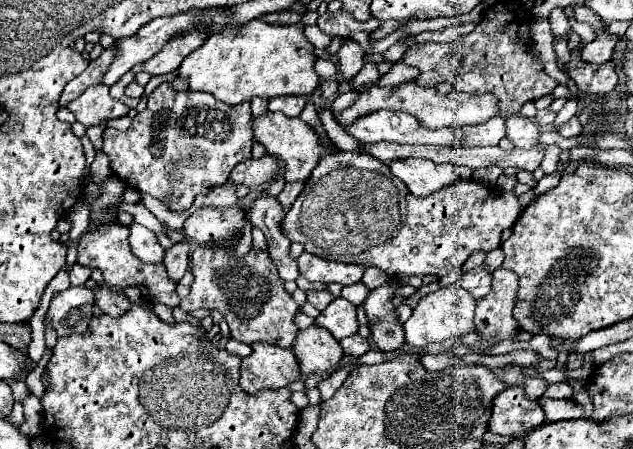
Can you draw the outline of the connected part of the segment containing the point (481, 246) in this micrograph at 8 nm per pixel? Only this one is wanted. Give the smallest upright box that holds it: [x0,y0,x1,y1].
[307,152,523,276]

